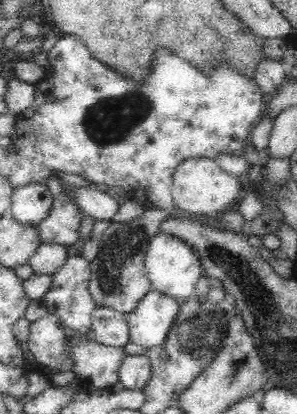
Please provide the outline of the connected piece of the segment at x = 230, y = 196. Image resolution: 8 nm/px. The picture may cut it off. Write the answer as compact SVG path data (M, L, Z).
M202 157L188 158L175 168L171 196L173 204L179 210L192 214L214 215L220 213L220 210L227 210L239 204L240 182L234 174L225 172L218 160Z

